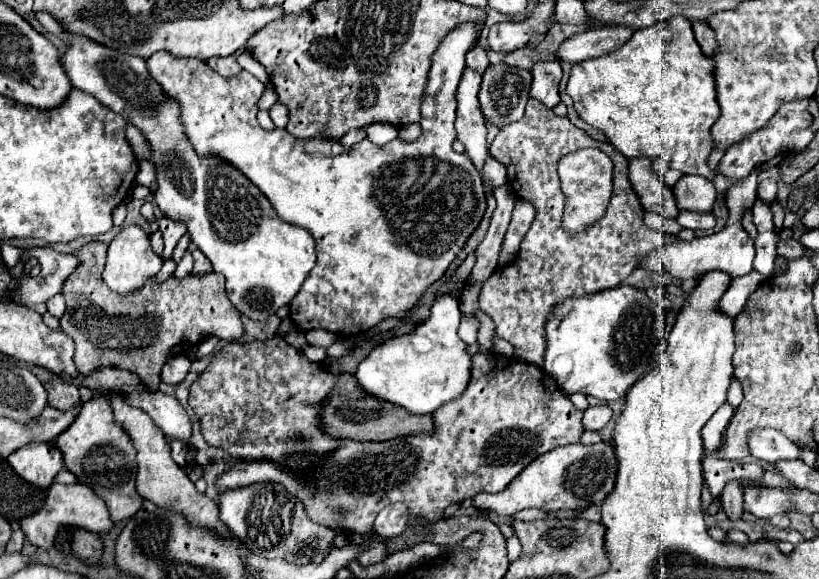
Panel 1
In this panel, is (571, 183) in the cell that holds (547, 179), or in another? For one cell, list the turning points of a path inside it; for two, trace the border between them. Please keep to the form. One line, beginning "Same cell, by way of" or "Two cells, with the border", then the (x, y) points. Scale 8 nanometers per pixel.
Two cells, with the border (557, 167), (557, 173), (560, 179), (560, 186), (565, 198), (563, 222)

